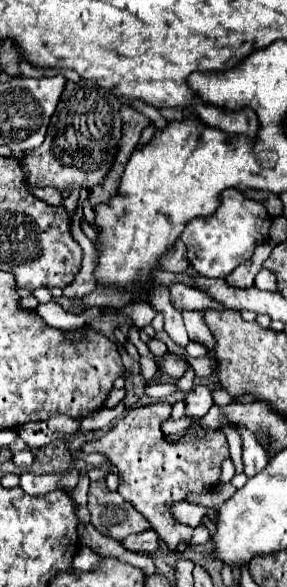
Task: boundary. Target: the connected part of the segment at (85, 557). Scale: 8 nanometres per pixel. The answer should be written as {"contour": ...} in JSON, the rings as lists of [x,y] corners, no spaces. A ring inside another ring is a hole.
{"contour":[[[88,547],[78,549],[78,553],[74,555],[74,567],[76,569],[82,569],[82,571],[94,569],[98,565],[98,561],[102,561],[102,557],[96,555],[96,553],[92,553]]]}

